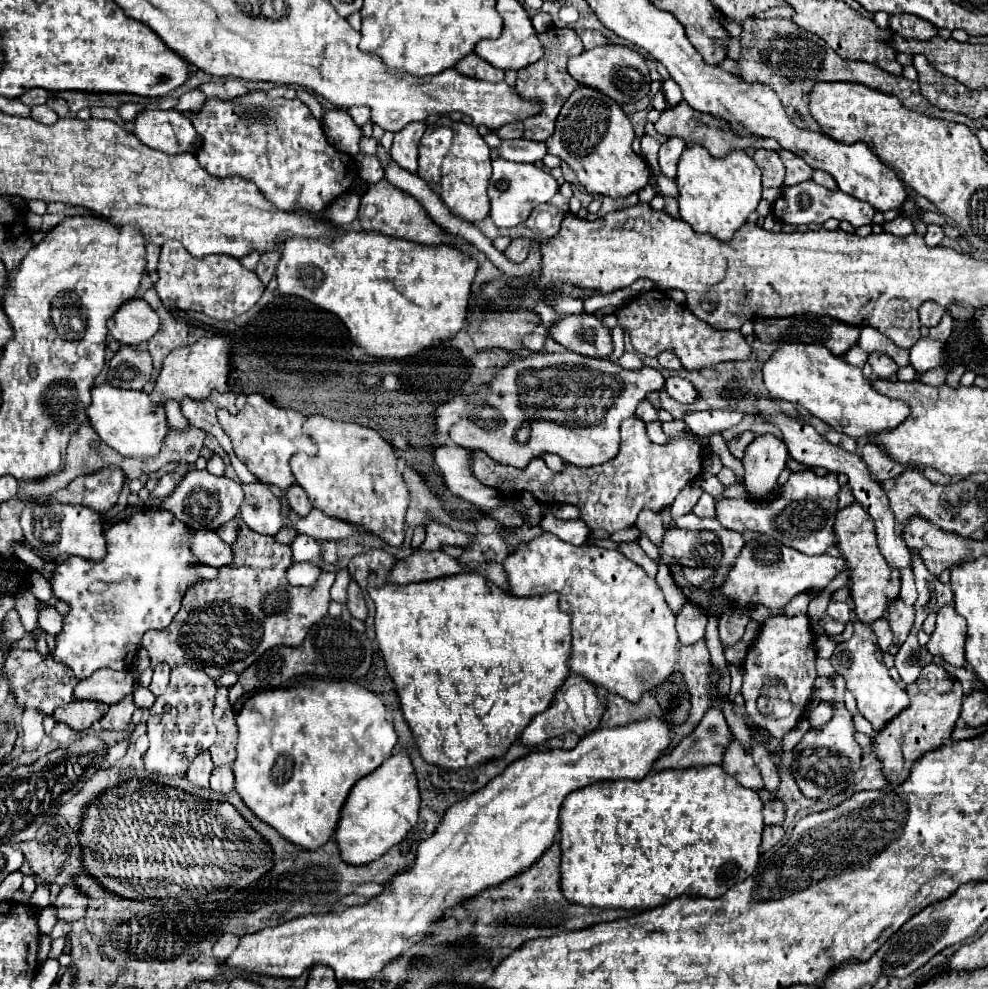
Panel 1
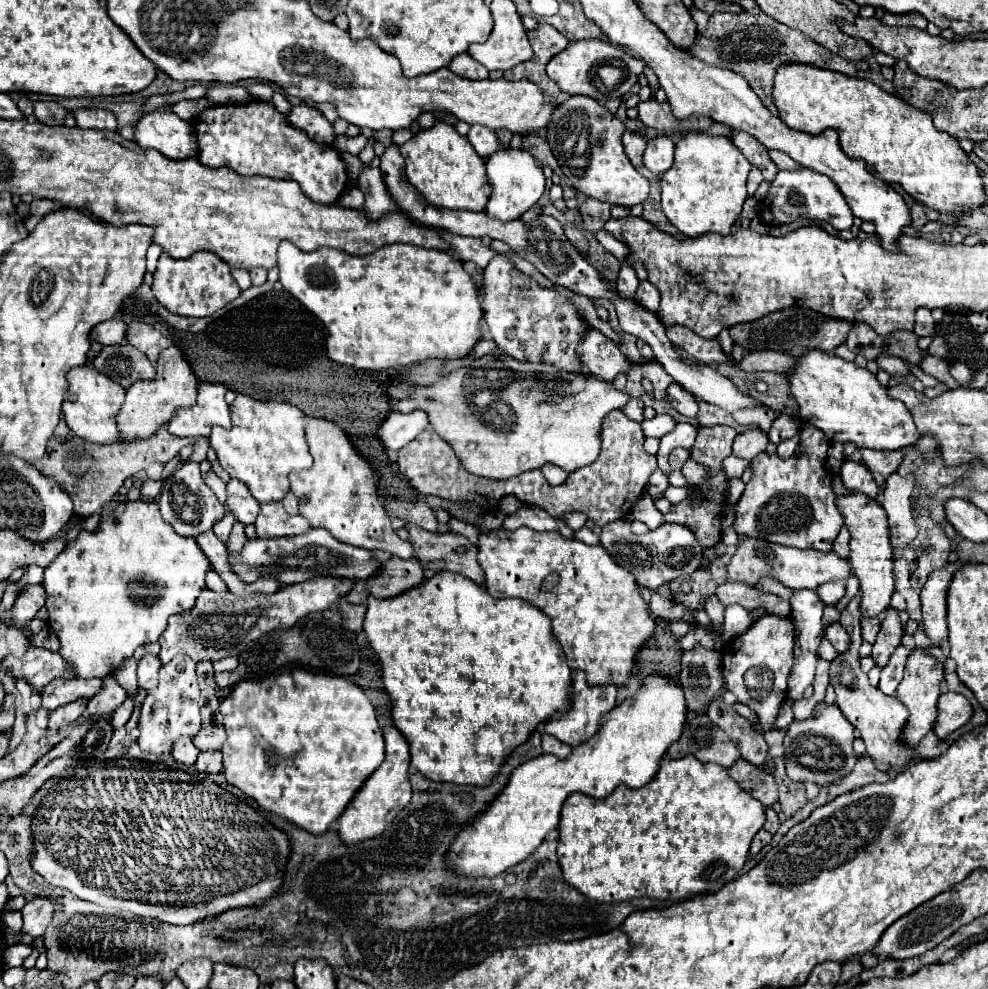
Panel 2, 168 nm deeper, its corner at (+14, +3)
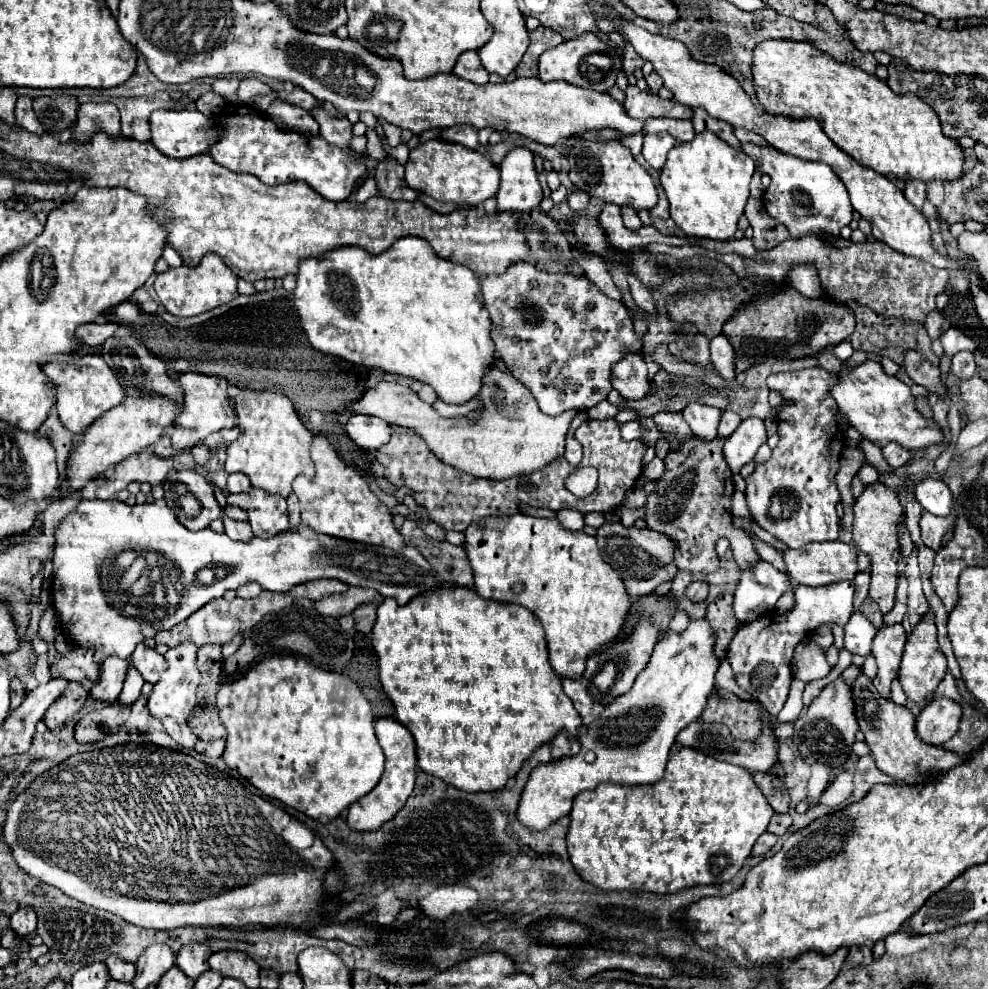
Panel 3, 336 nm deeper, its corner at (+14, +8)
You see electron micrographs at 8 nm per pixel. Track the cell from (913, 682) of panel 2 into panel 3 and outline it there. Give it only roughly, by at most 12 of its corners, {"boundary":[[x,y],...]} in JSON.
{"boundary":[[934,614],[908,636],[900,684],[924,704],[946,674]]}

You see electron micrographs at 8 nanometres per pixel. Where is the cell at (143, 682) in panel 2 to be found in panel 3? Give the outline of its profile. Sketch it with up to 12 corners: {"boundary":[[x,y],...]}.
{"boundary":[[138,644],[132,664],[150,684],[168,668],[164,656]]}

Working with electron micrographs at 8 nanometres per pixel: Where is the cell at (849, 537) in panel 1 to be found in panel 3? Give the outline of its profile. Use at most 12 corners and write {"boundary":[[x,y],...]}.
{"boundary":[[882,482],[854,504],[854,546],[872,560],[870,596],[888,614],[904,506]]}

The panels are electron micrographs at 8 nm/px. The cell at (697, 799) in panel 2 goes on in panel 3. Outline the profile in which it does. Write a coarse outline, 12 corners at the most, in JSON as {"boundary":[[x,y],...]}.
{"boundary":[[684,746],[656,784],[580,792],[566,842],[596,888],[730,882],[774,808]]}

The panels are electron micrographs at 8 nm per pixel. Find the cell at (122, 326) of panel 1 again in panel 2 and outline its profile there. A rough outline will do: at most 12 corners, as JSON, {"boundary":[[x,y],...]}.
{"boundary":[[120,317],[98,323],[90,337],[102,345],[118,345],[128,325]]}

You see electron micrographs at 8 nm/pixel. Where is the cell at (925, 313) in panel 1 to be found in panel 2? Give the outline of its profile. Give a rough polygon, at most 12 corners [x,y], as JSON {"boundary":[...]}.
{"boundary":[[928,307],[916,311],[914,333],[934,335],[934,319]]}

